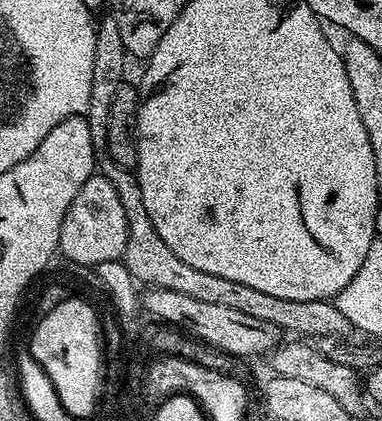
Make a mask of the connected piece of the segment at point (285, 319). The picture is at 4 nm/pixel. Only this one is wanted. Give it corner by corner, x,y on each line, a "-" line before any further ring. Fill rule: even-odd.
108,160
103,163
102,173
106,176
106,180
110,180
110,184
114,184
114,192
118,192
118,200
122,200
122,208
126,211
126,220
128,221
128,239
126,240
126,248
124,249
123,264
130,272
130,276
136,279
137,283
143,284
145,287
151,288
170,288
170,292
182,292
185,296
194,296
194,300
206,300
210,304
226,304
226,308
238,308
238,312
246,312
246,316
250,316
254,320
258,320
265,327
275,328
277,331
289,330
289,335
299,336
304,340
316,340
312,338
340,338
336,340
344,340
347,334
353,333
350,320
346,320
346,316
342,316
342,312
338,312
335,301
332,300
282,300
282,296
269,296
266,292
260,291
258,288
249,288
246,284
238,284
235,280
222,280
222,276
210,276
210,272
198,272
198,268
190,268
190,264
186,264
183,260
178,260
178,256
174,256
174,252
170,252
170,248
162,241
162,236
158,236
158,228
154,228
154,224
150,224
150,215
146,213
146,203
142,201
142,188
140,182
136,179
135,173
131,169
116,165
115,162

